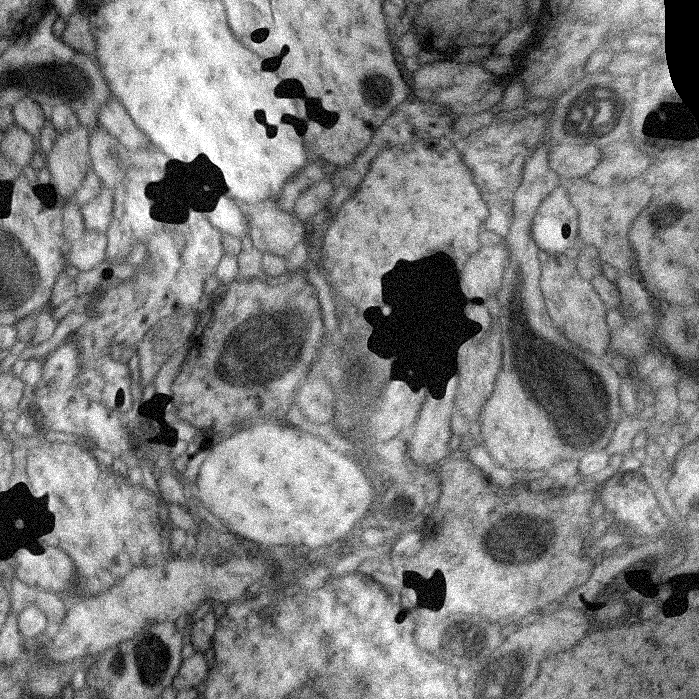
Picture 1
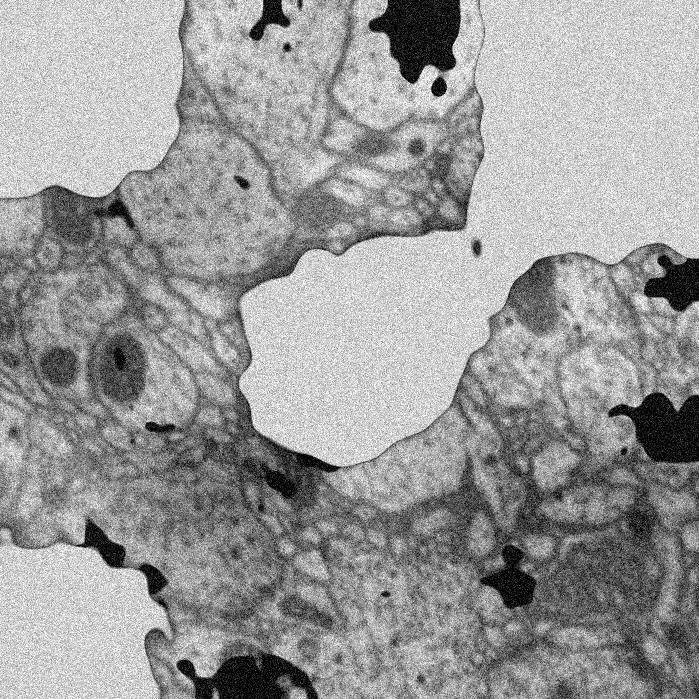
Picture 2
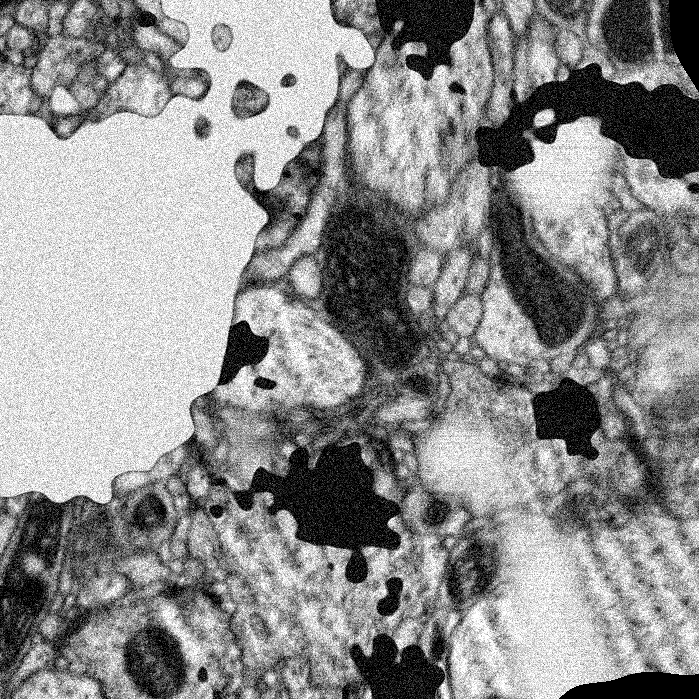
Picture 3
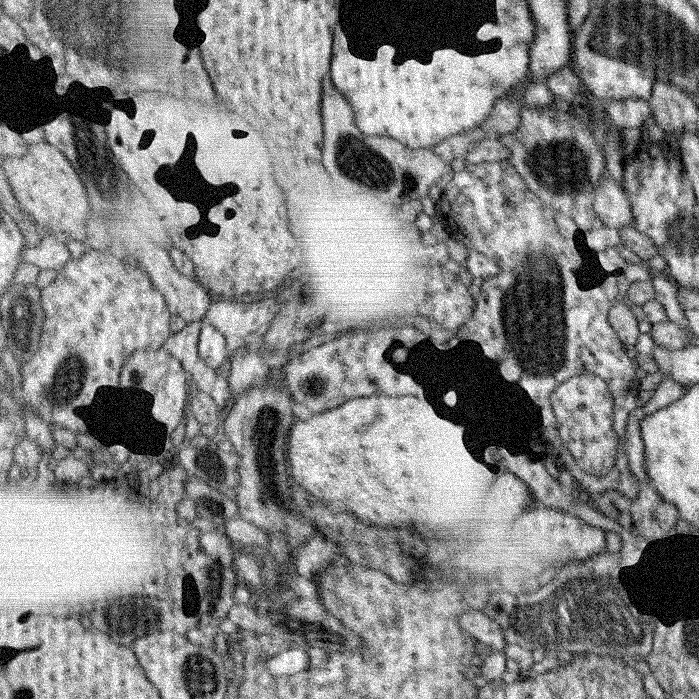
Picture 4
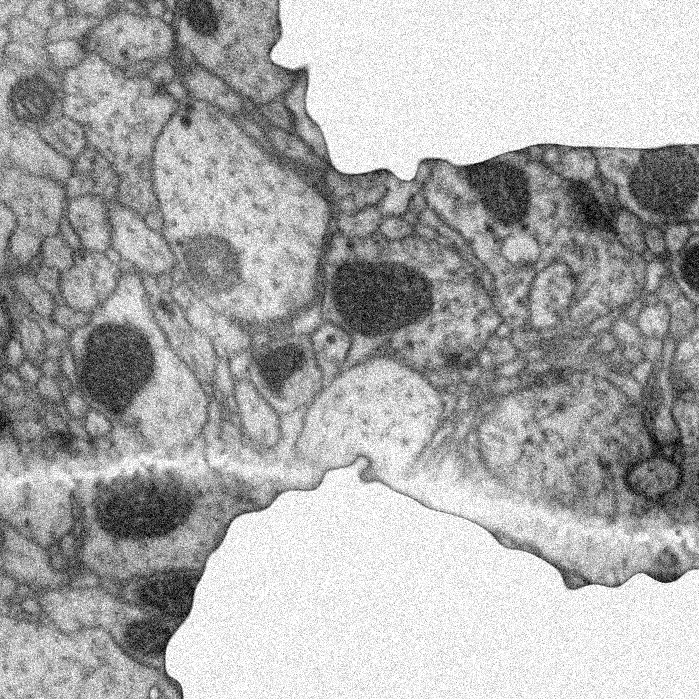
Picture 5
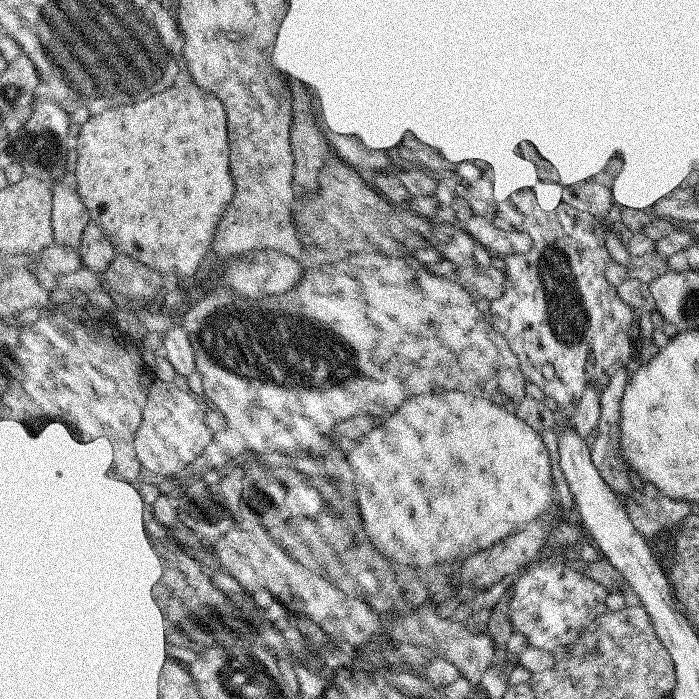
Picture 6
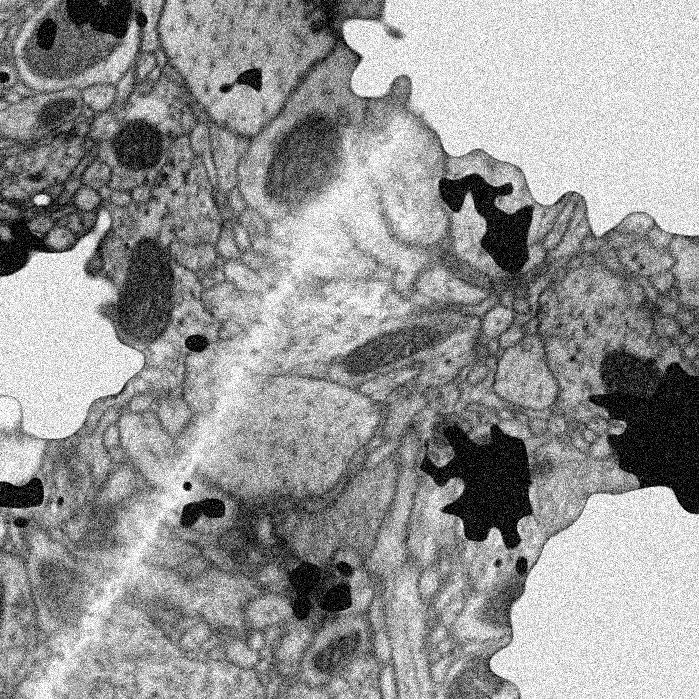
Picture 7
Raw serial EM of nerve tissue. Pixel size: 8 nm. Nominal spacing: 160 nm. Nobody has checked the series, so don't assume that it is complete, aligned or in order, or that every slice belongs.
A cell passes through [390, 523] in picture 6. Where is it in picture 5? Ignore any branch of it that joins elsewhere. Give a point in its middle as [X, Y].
[373, 418]

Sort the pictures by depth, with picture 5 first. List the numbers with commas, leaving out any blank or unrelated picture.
5, 1, 3, 2, 4, 7, 6

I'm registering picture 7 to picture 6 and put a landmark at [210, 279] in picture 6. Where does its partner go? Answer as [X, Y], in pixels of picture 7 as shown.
[472, 277]

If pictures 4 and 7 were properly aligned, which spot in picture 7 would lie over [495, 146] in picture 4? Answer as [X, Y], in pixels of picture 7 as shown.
[189, 131]

